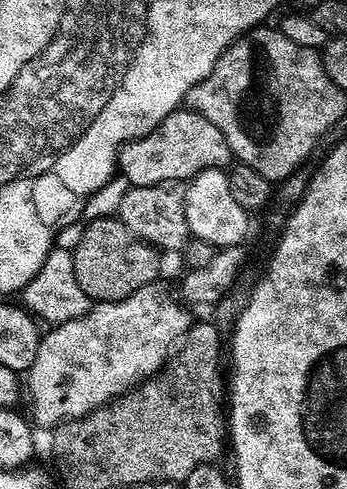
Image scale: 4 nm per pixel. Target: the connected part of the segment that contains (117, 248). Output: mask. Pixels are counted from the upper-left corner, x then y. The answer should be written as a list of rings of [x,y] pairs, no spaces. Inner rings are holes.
[[[115,216],[98,217],[83,226],[81,239],[72,249],[78,287],[93,302],[120,301],[143,285],[153,284],[160,273],[160,257],[147,241],[139,241]]]

